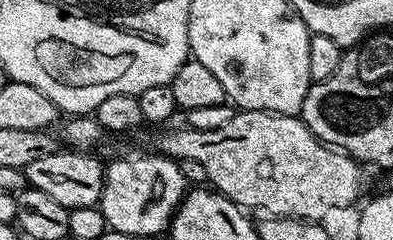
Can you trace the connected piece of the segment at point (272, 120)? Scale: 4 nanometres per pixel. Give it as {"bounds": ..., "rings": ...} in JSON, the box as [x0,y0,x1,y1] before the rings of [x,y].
{"bounds":[159,109,363,222],"rings":[[[243,109],[220,128],[198,131],[185,127],[183,131],[162,135],[159,153],[198,164],[209,185],[243,210],[262,212],[258,214],[266,218],[289,216],[322,222],[329,212],[359,203],[363,165],[314,137],[301,117]]]}

